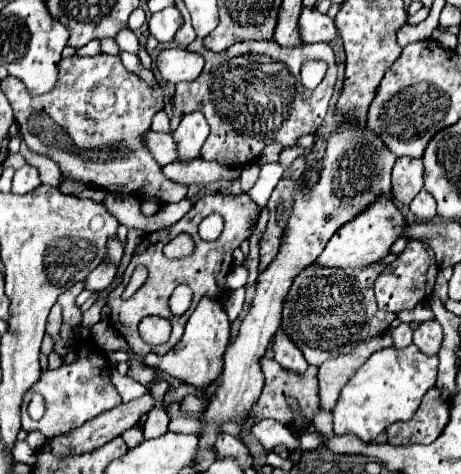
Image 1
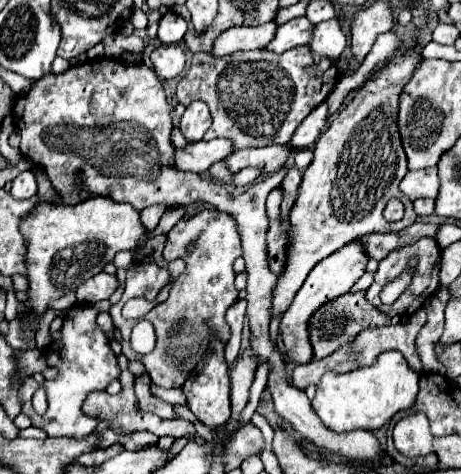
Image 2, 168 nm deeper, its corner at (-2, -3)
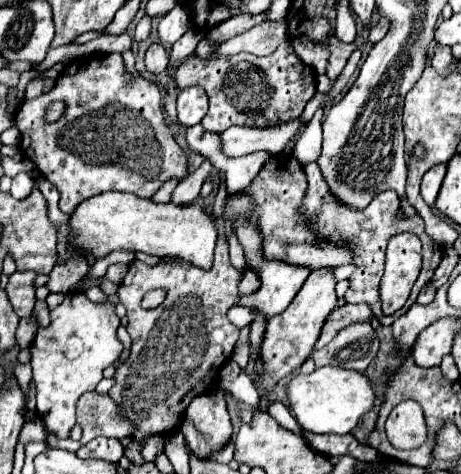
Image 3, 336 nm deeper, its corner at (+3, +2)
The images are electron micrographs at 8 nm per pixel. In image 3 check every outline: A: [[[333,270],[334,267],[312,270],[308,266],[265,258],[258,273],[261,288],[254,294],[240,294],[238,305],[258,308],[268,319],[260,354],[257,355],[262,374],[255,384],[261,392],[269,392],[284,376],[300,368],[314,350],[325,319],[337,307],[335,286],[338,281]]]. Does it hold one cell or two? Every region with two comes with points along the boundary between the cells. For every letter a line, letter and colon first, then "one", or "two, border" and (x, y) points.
A: two, border (313, 270), (304, 280), (303, 285), (291, 302), (282, 311), (268, 319)

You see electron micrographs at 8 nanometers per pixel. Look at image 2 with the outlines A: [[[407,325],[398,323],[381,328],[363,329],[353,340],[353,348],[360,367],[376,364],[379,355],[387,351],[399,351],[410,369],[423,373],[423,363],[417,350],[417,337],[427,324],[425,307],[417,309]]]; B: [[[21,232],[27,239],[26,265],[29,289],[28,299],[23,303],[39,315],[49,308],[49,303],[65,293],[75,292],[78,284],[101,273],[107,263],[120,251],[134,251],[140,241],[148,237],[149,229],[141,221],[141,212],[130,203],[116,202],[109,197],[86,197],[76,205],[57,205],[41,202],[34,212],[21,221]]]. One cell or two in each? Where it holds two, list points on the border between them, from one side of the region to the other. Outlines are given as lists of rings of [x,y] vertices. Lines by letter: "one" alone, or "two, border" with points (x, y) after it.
A: one
B: one

